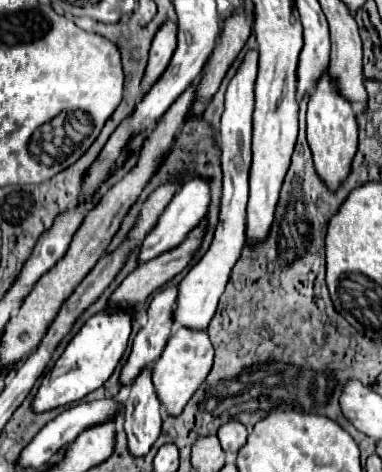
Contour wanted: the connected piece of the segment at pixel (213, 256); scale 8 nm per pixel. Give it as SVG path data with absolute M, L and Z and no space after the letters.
M250 50L232 78L226 90L226 110L222 114L222 136L220 136L220 164L222 164L222 202L220 218L214 232L214 240L208 252L200 258L196 266L190 268L186 278L178 288L178 302L174 310L174 320L186 328L208 328L216 312L220 294L226 288L232 266L240 258L246 244L246 202L248 202L248 172L250 172L250 142L252 142L252 108L254 108L254 80L258 68L258 50Z

